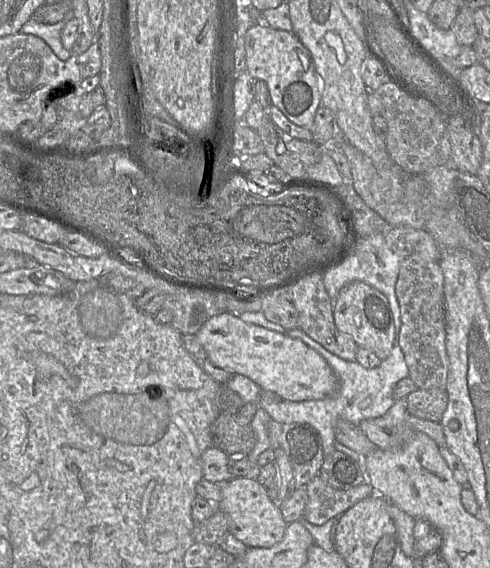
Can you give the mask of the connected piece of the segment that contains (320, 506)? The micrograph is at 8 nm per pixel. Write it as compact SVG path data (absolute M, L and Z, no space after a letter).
M320 475L306 485L306 491L308 500L303 518L313 525L323 525L334 517L337 525L346 510L374 494L368 481L348 490L339 490L327 484Z

